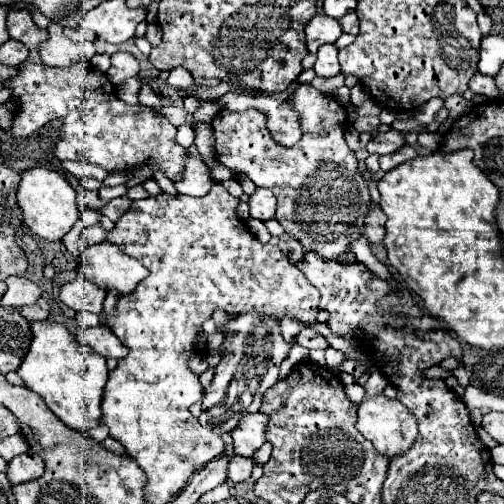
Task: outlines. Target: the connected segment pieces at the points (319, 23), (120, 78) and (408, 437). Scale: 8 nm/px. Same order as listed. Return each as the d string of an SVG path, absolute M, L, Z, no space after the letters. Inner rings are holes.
M318 13L304 29L304 35L306 35L306 47L310 53L316 53L320 45L326 45L326 43L334 43L340 35L342 35L342 29L340 29L340 23L332 17L326 17L324 13Z
M114 53L112 55L112 67L108 69L108 79L118 85L118 83L124 83L126 79L130 77L136 77L140 71L140 65L138 65L138 59L130 53Z
M384 395L366 399L360 403L358 407L358 423L356 423L358 431L376 447L376 451L384 457L388 457L390 461L394 457L400 457L402 453L406 453L406 449L412 447L412 441L416 441L416 419L412 417L412 413L396 399L386 399Z

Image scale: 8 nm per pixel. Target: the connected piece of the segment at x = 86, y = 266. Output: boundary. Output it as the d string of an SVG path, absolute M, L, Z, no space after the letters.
M110 241L88 247L80 256L79 272L102 289L116 287L118 293L130 293L146 277L140 261L126 257Z

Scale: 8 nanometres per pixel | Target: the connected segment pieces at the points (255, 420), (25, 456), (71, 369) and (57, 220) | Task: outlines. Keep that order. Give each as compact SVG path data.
M262 413L244 415L236 429L230 433L234 441L234 453L242 457L252 457L256 449L264 443L264 431L266 431L268 417Z
M26 451L18 457L14 457L6 469L6 477L8 477L10 485L32 481L32 479L40 477L42 473L44 473L44 461L40 457L36 457L36 453L32 453L32 451Z
M36 321L32 323L32 345L26 353L20 369L16 371L26 389L38 393L48 409L68 427L86 433L92 427L100 425L102 419L102 395L108 381L106 359L92 349L80 345L76 337L60 323Z
M32 167L28 171L22 171L16 201L22 209L22 221L26 223L26 227L34 235L38 235L46 241L60 241L80 217L76 189L70 187L68 181L60 173L44 169L44 167Z

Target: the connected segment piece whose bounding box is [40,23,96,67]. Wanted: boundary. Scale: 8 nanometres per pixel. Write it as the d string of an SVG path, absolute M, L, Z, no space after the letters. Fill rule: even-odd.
M50 23L48 31L50 31L50 39L40 43L40 57L46 65L66 67L80 59L90 61L96 54L93 42L86 41L83 45L78 45L78 43L66 39L62 35L62 25L58 25L58 23Z

